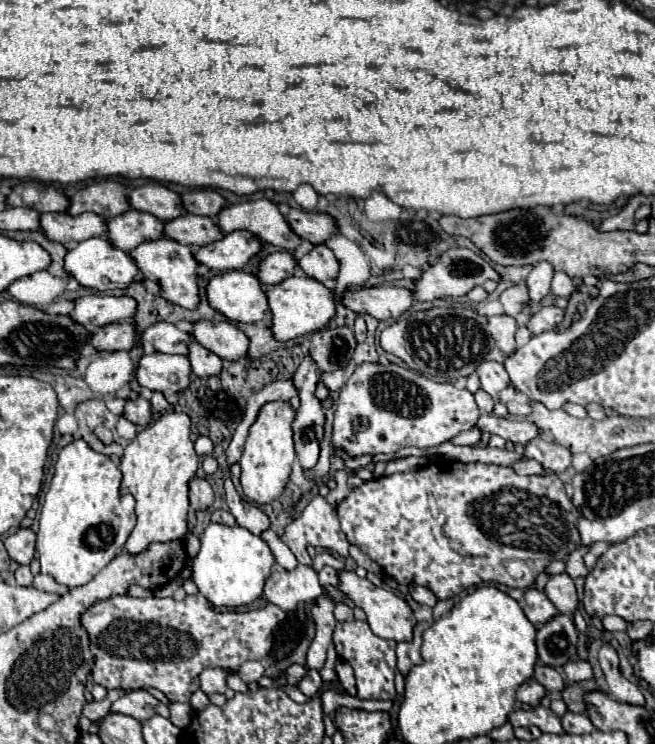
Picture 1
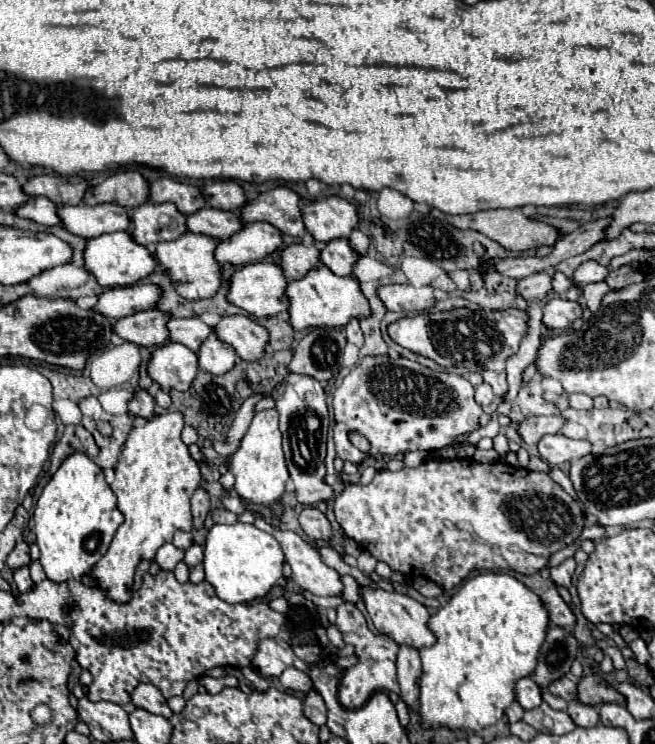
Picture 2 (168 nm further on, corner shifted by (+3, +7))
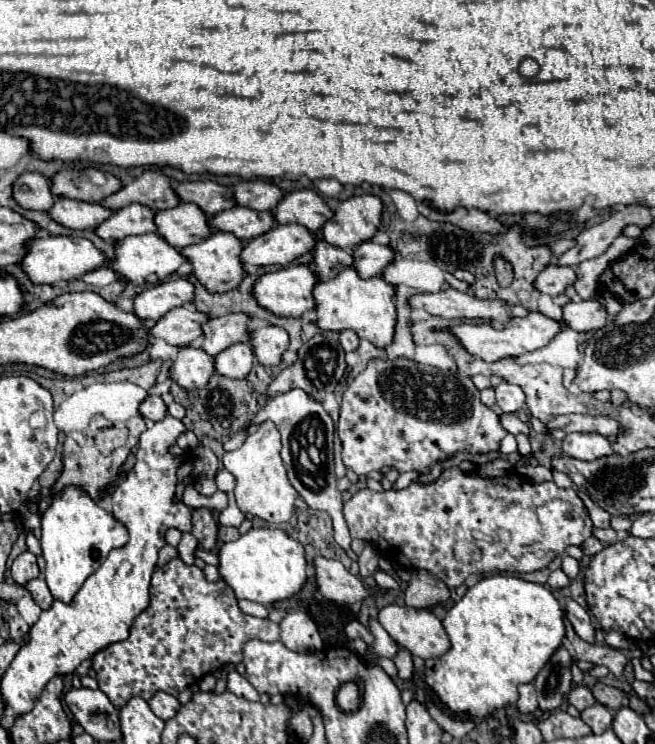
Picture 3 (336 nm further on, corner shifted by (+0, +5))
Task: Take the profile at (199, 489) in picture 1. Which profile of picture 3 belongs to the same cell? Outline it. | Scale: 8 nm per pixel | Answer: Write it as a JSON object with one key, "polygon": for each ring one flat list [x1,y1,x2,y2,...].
{"polygon":[[194,509,192,511,192,535,198,539,198,545,206,551,212,551,216,547,216,521,210,513,210,509]]}

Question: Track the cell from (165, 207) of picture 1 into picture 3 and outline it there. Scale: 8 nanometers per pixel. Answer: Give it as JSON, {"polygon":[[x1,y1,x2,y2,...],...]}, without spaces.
{"polygon":[[186,181,186,183,178,183,174,187,174,193,180,197,182,203,194,203,198,205,208,217,234,207,234,199,232,199,232,189,230,187,222,187,218,183,212,181]]}

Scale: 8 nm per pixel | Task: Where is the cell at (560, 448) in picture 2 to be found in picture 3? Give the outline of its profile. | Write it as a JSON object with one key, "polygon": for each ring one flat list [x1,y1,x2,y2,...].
{"polygon":[[568,433,560,445,562,453,574,459,582,459,582,461,596,461,598,457,604,455,612,455,612,447,610,443,596,433]]}

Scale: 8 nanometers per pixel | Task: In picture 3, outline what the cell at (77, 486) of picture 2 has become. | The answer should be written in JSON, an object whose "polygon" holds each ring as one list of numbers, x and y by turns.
{"polygon":[[68,485,42,513,42,555,46,561,44,579,52,595,70,603,80,585,104,563,108,553,128,541,128,529,106,509,102,509,82,487]]}

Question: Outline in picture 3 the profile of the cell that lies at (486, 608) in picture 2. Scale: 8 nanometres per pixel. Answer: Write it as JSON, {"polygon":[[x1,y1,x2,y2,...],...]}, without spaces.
{"polygon":[[495,573,472,585,466,595,448,609,442,625,450,637,450,649,436,657,436,661,426,661,424,681,436,693,436,701,450,709,454,717,488,717,498,709,516,705,518,685,532,683,536,673,562,643,564,611,556,597,542,585,528,583,513,575]]}

